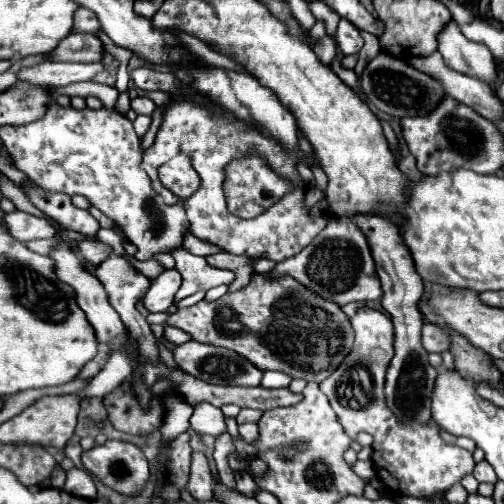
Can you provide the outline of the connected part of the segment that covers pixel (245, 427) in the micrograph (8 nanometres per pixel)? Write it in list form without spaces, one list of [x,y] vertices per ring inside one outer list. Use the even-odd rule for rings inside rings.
[[[242,424],[242,426],[238,426],[238,432],[240,432],[242,440],[248,442],[248,444],[256,442],[258,436],[260,436],[260,432],[258,432],[258,424]]]

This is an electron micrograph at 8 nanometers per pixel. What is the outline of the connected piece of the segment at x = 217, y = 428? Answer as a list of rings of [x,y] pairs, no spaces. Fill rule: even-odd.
[[[200,402],[194,406],[194,414],[190,418],[190,428],[200,434],[210,434],[210,436],[216,436],[222,430],[227,429],[222,410],[208,402]]]

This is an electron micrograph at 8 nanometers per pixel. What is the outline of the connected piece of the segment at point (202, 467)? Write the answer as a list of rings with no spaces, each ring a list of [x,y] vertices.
[[[204,452],[192,454],[192,472],[190,472],[190,482],[186,488],[196,500],[210,500],[214,496],[210,464],[208,464],[208,458],[204,456]]]

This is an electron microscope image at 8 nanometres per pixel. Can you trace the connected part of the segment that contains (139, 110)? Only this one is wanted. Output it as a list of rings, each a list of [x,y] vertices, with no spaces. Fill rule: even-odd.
[[[136,96],[136,98],[130,102],[130,106],[132,106],[132,110],[134,110],[136,114],[148,114],[148,116],[152,116],[152,112],[156,110],[156,104],[154,104],[148,96]]]

